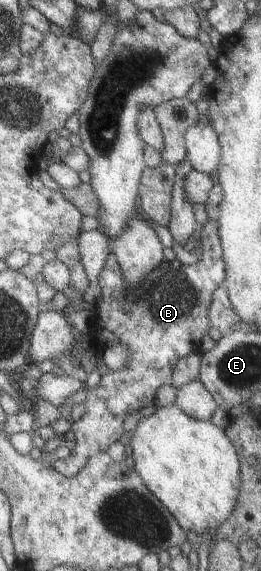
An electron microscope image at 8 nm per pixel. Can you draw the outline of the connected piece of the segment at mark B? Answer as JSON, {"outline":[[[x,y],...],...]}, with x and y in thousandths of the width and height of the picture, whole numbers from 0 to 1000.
{"outline":[[[793,385],[762,401],[774,422],[770,455],[739,462],[693,462],[674,452],[659,457],[632,454],[609,469],[586,473],[571,487],[548,490],[525,503],[502,503],[487,490],[444,441],[418,448],[402,473],[383,483],[383,499],[398,515],[391,531],[368,543],[368,578],[349,585],[364,599],[402,602],[402,609],[433,602],[487,601],[498,608],[498,622],[487,641],[448,651],[414,648],[395,651],[387,669],[360,680],[345,680],[326,706],[326,725],[280,739],[291,783],[249,804],[218,806],[215,818],[249,835],[303,830],[318,818],[383,792],[402,792],[448,778],[479,760],[479,739],[490,722],[556,722],[598,711],[617,699],[621,683],[648,676],[659,648],[674,634],[747,616],[747,609],[770,602],[770,592],[801,578],[793,560],[793,539],[805,539],[808,515],[824,515],[831,503],[854,497],[866,485],[866,466],[851,450],[851,431],[843,429],[843,410],[835,392],[824,385]]]}

